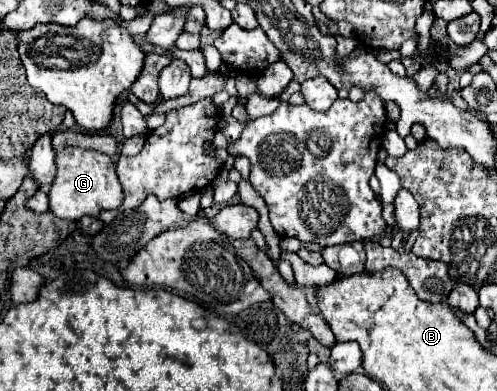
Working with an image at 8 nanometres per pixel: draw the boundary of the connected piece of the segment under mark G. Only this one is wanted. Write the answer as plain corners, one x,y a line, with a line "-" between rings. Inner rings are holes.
63,148
55,156
57,176
49,190
49,210
57,218
79,220
81,216
99,216
101,210
115,210
123,202
123,190
115,176
115,164
107,154
81,148

